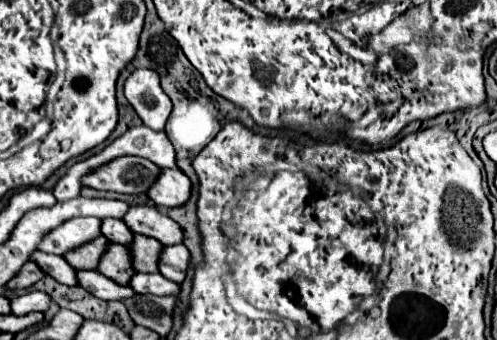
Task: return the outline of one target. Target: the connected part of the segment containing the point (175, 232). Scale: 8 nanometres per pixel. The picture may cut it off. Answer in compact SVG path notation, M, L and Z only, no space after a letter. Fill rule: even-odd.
M132 206L128 210L128 214L124 216L124 222L128 224L128 228L132 232L156 238L164 246L172 246L172 244L182 244L184 242L182 228L174 220L170 220L168 214L160 212L158 208Z

